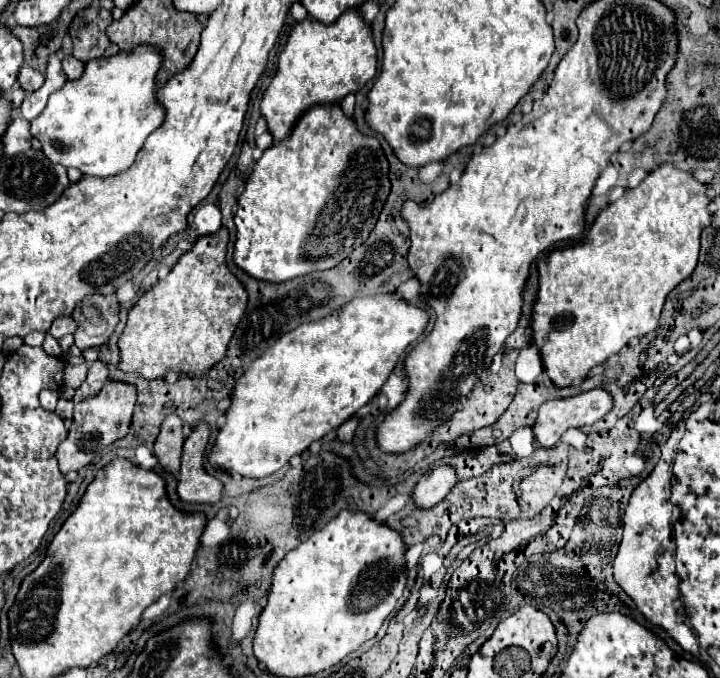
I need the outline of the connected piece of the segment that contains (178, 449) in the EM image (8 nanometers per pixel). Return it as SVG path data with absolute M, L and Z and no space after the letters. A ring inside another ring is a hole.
M168 415L154 443L154 455L158 457L160 467L170 475L176 475L180 469L180 455L182 455L182 445L184 445L182 427L184 425L178 415Z

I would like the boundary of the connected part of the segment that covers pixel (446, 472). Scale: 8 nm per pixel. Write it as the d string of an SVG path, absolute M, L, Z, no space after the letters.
M438 465L420 477L410 497L414 499L418 509L430 509L436 503L440 503L454 485L456 485L454 467Z

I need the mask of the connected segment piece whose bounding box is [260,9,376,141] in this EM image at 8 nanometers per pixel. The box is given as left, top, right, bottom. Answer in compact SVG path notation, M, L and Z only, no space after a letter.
M356 9L346 11L332 25L318 23L310 17L304 19L302 23L296 23L280 53L278 71L272 77L272 83L268 85L268 89L264 91L262 103L260 103L260 113L266 119L272 139L282 141L294 129L296 121L304 115L304 111L308 111L312 105L338 103L348 93L358 93L374 75L376 75L376 47L372 41L372 31L370 31L370 25L364 23L364 19Z

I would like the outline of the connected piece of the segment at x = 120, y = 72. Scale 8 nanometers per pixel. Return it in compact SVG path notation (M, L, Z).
M138 45L130 51L118 51L112 57L88 61L80 79L66 81L62 89L52 93L46 109L32 121L32 135L40 139L44 155L52 163L76 167L84 175L110 177L126 171L136 153L142 149L146 137L164 121L164 107L156 99L156 73L162 65L162 49L154 45Z

